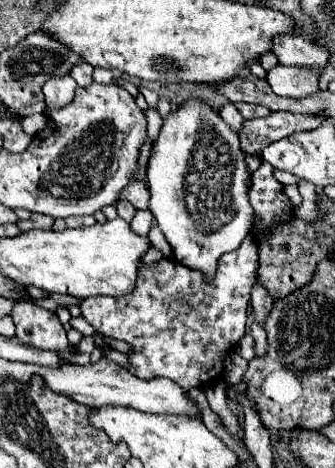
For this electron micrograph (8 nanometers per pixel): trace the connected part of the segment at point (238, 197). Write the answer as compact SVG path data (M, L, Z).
M201 99L183 101L163 119L147 163L147 187L151 193L149 211L155 215L165 239L173 247L175 259L185 267L201 269L207 281L213 279L219 257L225 251L237 249L253 229L255 215L247 197L251 187L251 173L247 171L245 153L239 145L239 133L233 131L221 119L221 115Z

